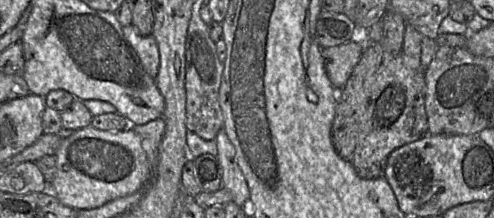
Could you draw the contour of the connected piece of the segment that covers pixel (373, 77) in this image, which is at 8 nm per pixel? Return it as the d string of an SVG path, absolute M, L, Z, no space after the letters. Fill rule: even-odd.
M381 44L365 47L344 87L337 89L337 104L331 127L331 140L337 154L354 168L362 179L384 177L389 155L397 148L417 141L428 133L425 110L425 71L408 67L402 54L392 55Z

